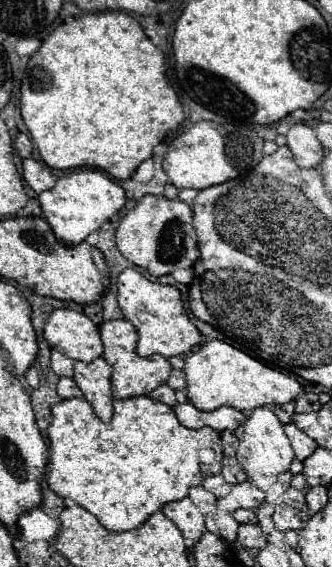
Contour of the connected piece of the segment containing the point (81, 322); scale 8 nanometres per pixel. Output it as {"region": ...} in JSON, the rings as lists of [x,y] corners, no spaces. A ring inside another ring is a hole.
{"region":[[[59,308],[47,318],[45,340],[49,348],[61,350],[71,360],[91,362],[103,354],[97,326],[71,308]]]}

